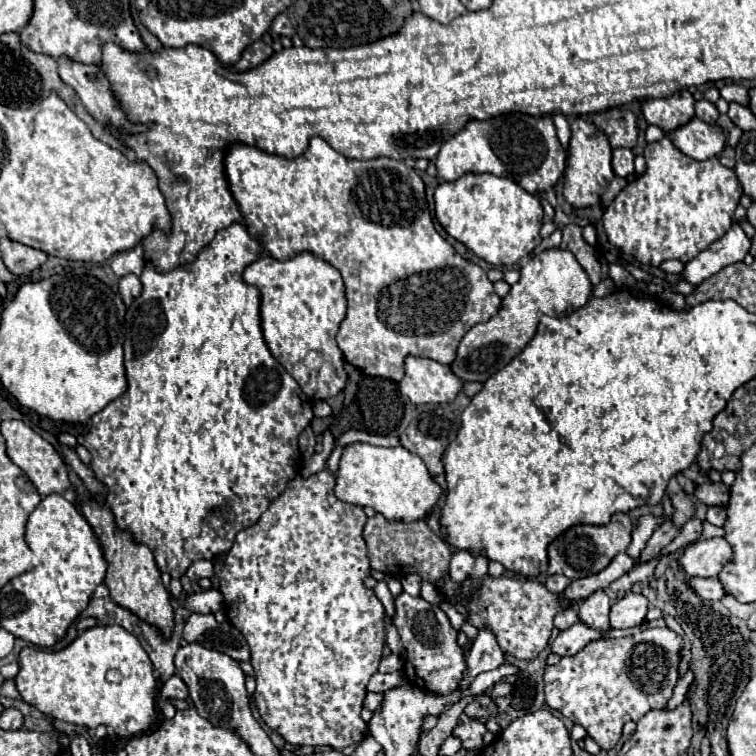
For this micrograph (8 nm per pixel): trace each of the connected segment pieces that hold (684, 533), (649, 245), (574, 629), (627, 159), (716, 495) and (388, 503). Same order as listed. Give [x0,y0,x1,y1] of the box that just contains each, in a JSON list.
[[657,517,702,556],[604,135,742,267],[552,621,602,657],[612,147,634,177],[694,483,730,505],[334,443,442,523]]

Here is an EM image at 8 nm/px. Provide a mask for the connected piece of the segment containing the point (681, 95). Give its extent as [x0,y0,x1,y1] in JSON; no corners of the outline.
[642,89,694,133]

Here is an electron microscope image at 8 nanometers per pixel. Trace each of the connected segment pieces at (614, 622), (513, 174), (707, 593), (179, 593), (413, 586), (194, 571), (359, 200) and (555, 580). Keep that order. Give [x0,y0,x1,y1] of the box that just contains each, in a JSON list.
[[610,591,648,629],[434,115,566,193],[688,577,724,601],[170,579,224,613],[402,573,420,597],[186,559,212,581],[224,137,502,381],[546,575,572,593]]

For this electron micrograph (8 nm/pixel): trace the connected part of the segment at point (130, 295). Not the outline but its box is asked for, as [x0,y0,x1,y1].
[120,275,142,307]

